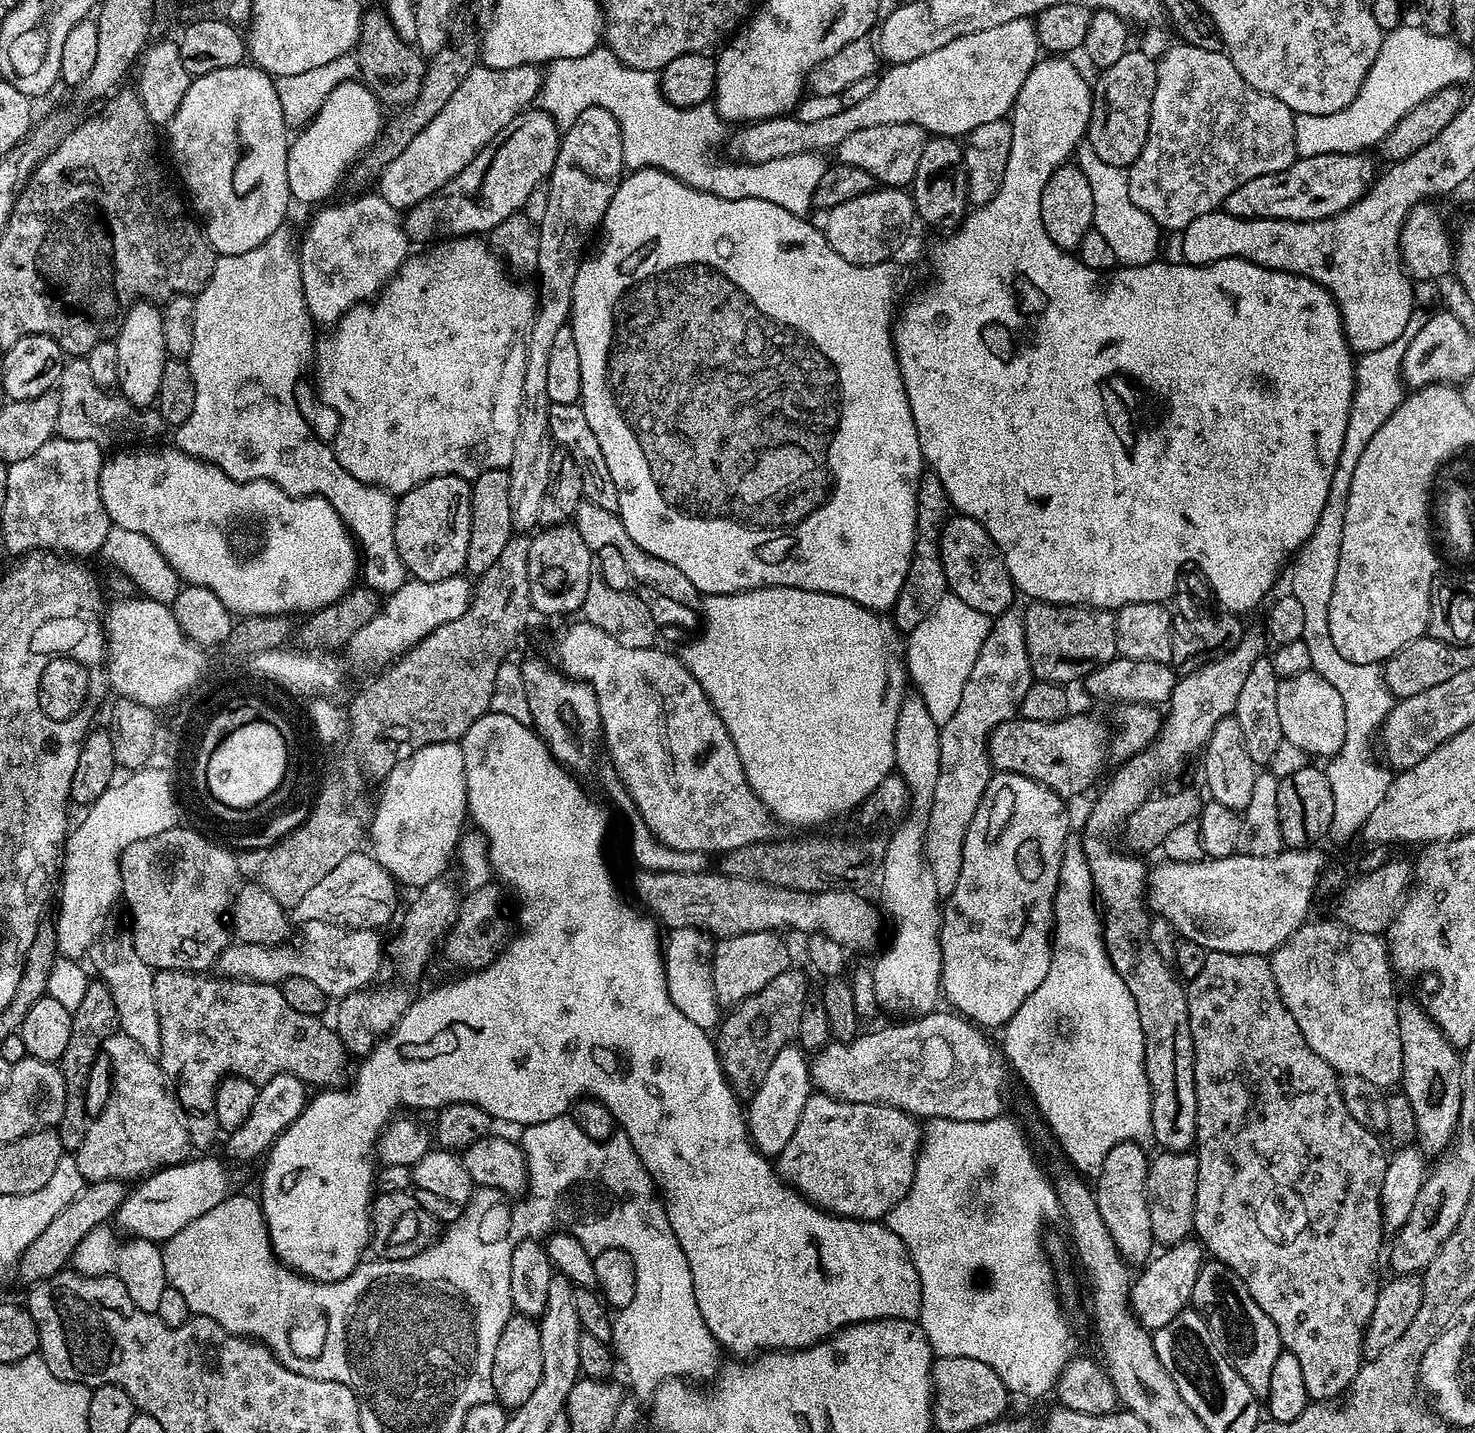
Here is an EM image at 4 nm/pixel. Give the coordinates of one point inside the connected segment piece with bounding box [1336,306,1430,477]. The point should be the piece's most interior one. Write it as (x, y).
(1379, 389)

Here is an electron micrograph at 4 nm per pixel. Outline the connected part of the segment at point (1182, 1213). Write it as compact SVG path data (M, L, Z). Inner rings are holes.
M1163 1150L1157 1151L1157 1156L1153 1155L1148 1162L1148 1205L1150 1206L1150 1230L1152 1231L1153 1241L1160 1246L1175 1246L1183 1244L1189 1239L1190 1233L1193 1231L1192 1216L1194 1206L1196 1205L1196 1175L1198 1174L1198 1162L1195 1155L1191 1151L1186 1152L1166 1152Z

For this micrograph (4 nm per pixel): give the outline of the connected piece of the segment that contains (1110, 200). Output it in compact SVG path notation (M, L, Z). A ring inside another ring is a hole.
M1087 146L1075 153L1074 160L1090 182L1090 195L1094 197L1092 227L1114 249L1117 265L1129 268L1157 263L1162 229L1154 222L1154 218L1150 218L1150 214L1146 214L1146 210L1138 210L1138 206L1130 202L1127 171L1110 166L1110 162L1102 162L1102 158L1098 158L1098 154L1094 154L1094 150Z

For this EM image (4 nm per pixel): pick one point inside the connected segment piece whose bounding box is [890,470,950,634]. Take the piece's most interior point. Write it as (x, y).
(925, 585)

